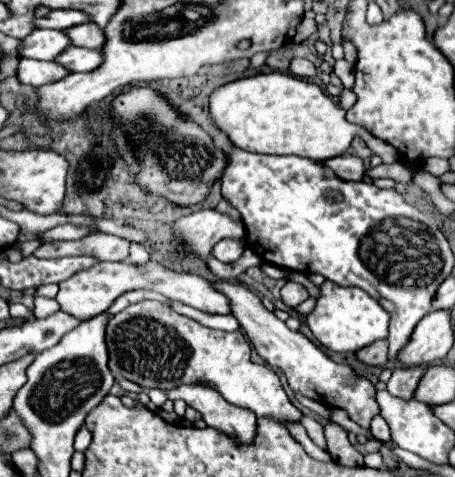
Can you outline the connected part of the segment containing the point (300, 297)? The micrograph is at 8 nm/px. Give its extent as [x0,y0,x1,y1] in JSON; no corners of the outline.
[282,281,310,309]

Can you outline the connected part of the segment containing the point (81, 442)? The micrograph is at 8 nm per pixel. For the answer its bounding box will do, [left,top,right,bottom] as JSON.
[74,427,90,451]

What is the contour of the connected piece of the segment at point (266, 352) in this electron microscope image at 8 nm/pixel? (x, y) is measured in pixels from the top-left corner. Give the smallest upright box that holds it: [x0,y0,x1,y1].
[214,283,380,430]

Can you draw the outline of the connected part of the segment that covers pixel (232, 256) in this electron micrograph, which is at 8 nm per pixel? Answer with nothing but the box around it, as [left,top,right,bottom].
[212,239,244,263]

